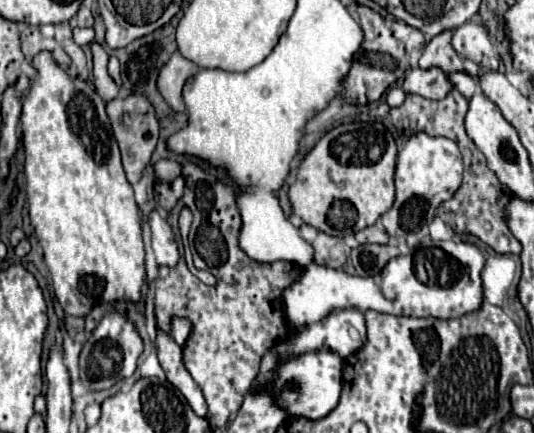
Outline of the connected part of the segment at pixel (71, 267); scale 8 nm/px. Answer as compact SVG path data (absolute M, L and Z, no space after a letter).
M43 50L35 54L31 64L37 70L37 76L29 80L29 92L23 98L21 110L25 152L23 174L29 218L43 248L55 296L63 310L77 318L85 318L97 304L109 304L121 298L139 302L141 286L145 282L145 248L139 208L121 166L119 148L113 138L105 104L93 84L81 78L71 78L67 68L53 60L51 52Z

